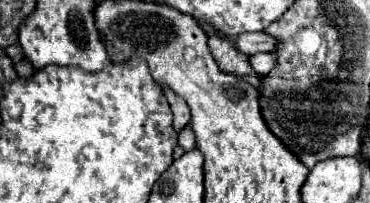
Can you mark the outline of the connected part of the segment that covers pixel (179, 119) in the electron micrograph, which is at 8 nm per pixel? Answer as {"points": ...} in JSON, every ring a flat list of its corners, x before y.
{"points":[[165,90,165,96,167,96,167,100,169,100,169,104,171,104,171,110,173,110,173,128,175,128,175,132,181,132,185,126,187,126,187,122,189,122,189,108,187,108,187,104,179,98,179,96,175,96,171,90]]}

